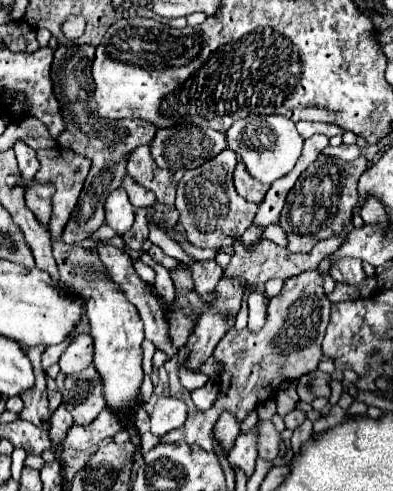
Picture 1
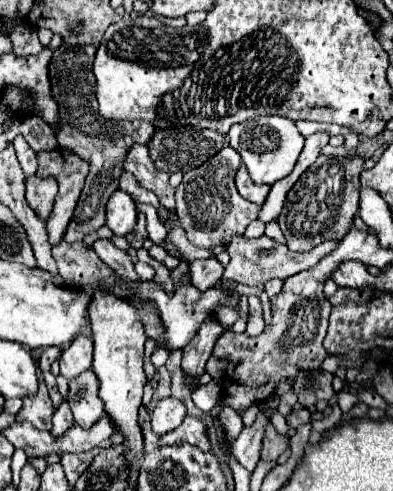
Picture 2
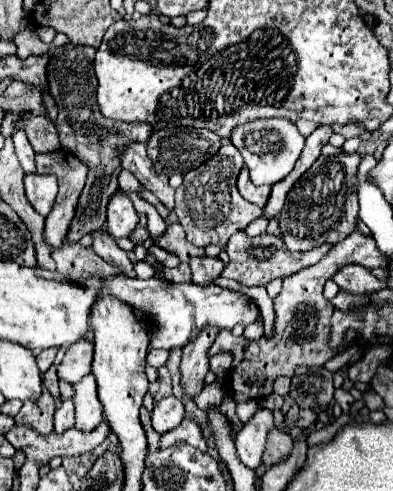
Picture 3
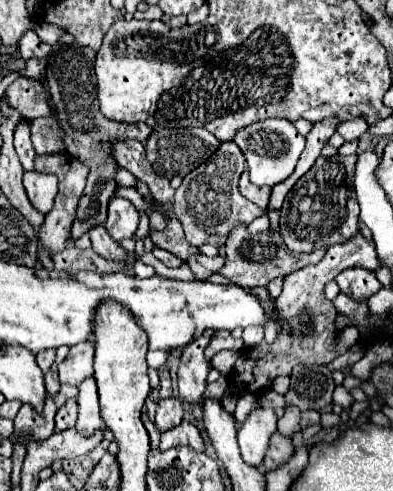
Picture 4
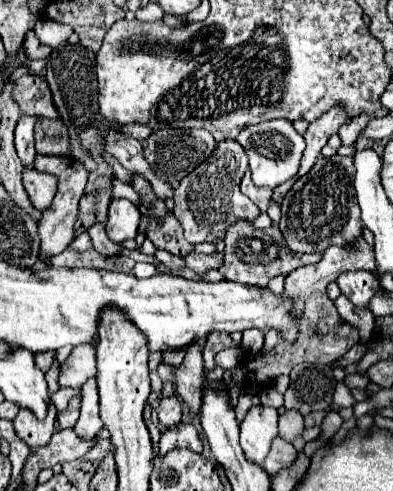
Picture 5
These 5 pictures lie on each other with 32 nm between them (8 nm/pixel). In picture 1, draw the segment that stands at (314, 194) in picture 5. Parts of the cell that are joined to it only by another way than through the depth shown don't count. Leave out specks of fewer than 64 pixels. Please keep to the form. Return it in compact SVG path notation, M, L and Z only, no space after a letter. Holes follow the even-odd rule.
M320 154L312 166L308 166L294 188L288 192L286 206L282 210L280 226L288 236L288 248L292 252L310 252L318 240L340 234L342 226L352 220L352 208L358 204L358 178L368 170L364 156L354 162L344 162L326 154Z

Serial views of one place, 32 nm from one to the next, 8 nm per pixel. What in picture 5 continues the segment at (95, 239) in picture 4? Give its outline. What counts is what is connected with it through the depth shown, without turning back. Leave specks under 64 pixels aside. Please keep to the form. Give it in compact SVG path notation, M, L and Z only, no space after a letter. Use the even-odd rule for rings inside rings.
M100 222L94 224L94 226L88 230L88 234L90 234L90 238L92 238L94 250L100 252L102 256L114 258L114 256L120 256L120 254L122 254L120 246L118 246L118 244L112 244L112 240L108 238L108 234L106 234L106 230L104 230L104 224L100 224Z

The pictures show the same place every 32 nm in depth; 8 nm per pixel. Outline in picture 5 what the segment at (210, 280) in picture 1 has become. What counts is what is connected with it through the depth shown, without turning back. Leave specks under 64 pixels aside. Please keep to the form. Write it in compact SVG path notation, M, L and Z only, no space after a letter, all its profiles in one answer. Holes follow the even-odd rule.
M192 252L192 254L188 254L184 260L186 260L186 266L188 266L188 268L192 268L196 274L202 276L204 272L208 272L208 270L212 270L212 268L220 268L220 264L224 262L224 256L222 256L220 252L216 252L216 254L212 254L212 256Z

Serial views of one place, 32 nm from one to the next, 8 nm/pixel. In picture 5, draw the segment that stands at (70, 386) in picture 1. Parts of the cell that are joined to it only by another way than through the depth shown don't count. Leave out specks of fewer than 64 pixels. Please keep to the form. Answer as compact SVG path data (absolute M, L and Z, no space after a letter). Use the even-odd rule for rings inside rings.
M86 380L80 388L80 418L74 426L74 432L80 438L94 438L102 430L102 420L98 414L98 388L96 380Z

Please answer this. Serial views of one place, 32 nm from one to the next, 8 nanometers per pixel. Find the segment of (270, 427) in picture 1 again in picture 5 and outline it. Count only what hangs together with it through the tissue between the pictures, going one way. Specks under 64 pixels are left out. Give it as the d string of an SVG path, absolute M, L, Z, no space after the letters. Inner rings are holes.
M278 436L276 440L272 440L272 448L270 448L270 452L264 460L264 470L268 474L274 474L282 468L288 468L296 460L296 454L298 454L296 448L290 442L286 442L284 438Z

